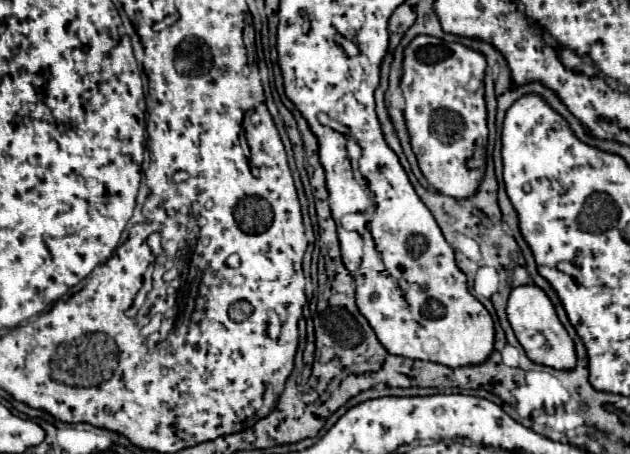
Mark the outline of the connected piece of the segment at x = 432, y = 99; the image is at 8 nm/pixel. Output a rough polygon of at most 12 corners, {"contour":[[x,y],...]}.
{"contour":[[416,36],[402,92],[426,180],[484,178],[484,54]]}

